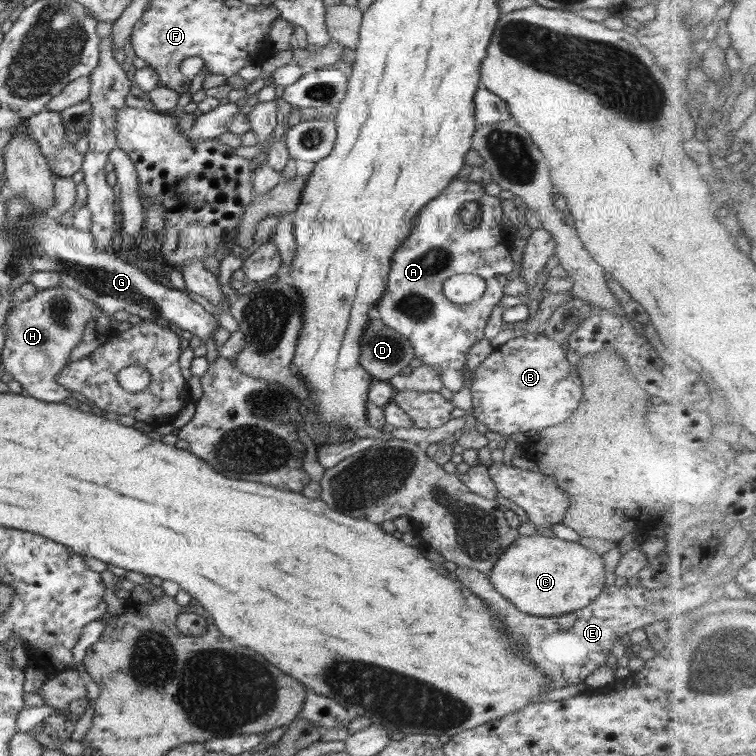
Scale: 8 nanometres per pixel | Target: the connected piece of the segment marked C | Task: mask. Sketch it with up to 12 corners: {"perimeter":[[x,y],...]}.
{"perimeter":[[519,536],[487,576],[516,608],[558,616],[603,590],[602,555]]}

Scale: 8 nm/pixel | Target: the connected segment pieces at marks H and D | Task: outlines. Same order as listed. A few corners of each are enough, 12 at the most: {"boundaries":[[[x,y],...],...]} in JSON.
{"boundaries":[[[57,285],[8,310],[1,368],[50,403],[94,303]],[[370,319],[358,362],[378,381],[401,374],[410,341]]]}

